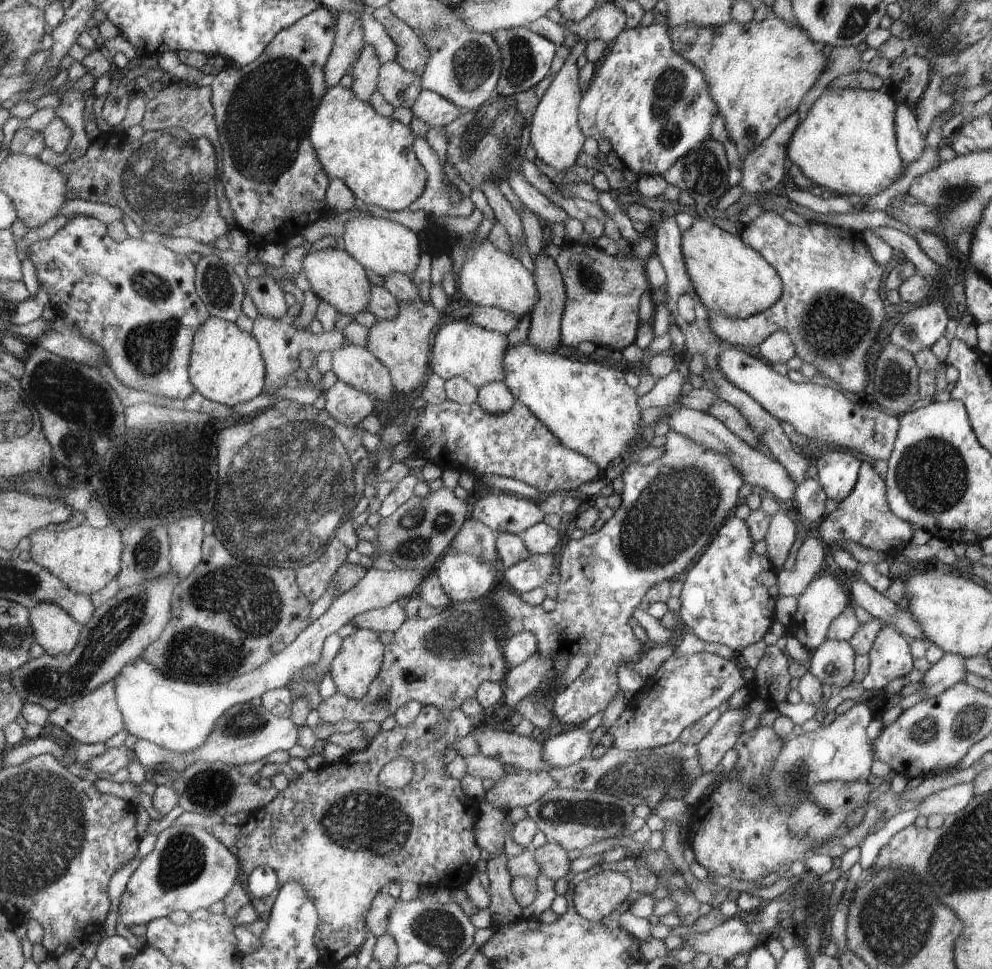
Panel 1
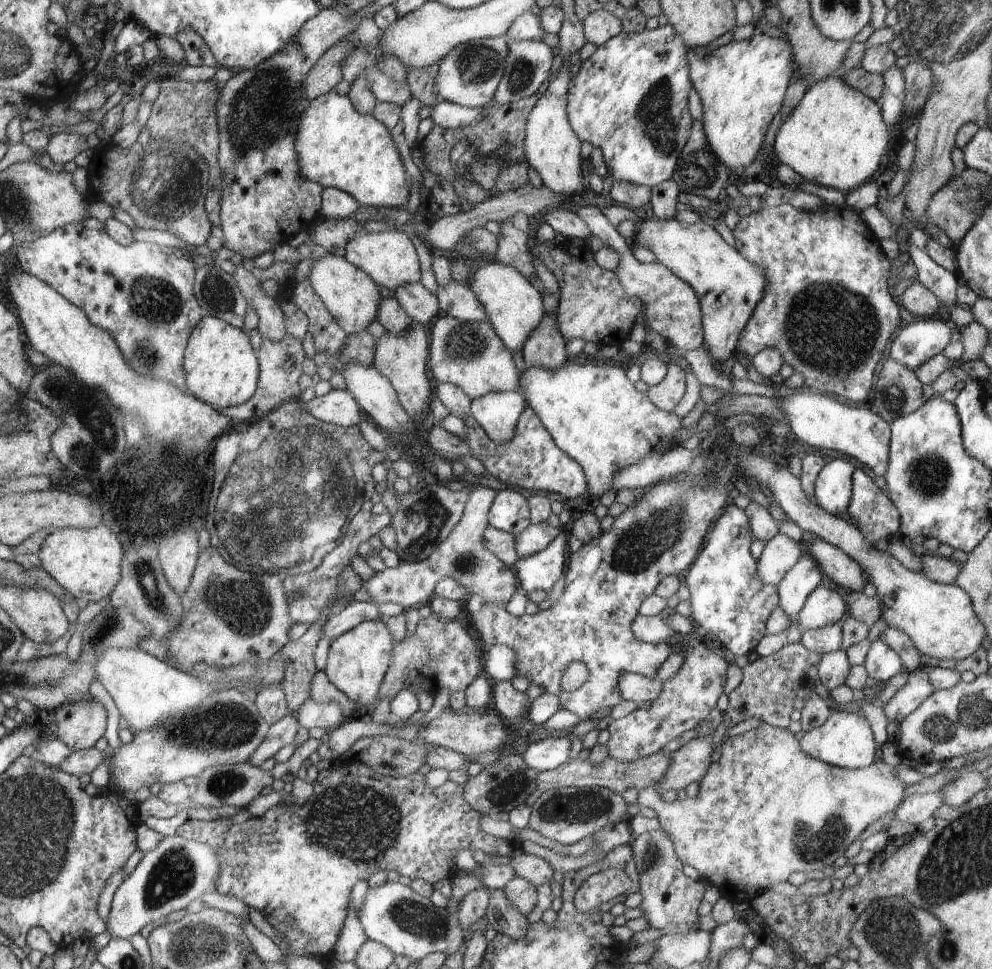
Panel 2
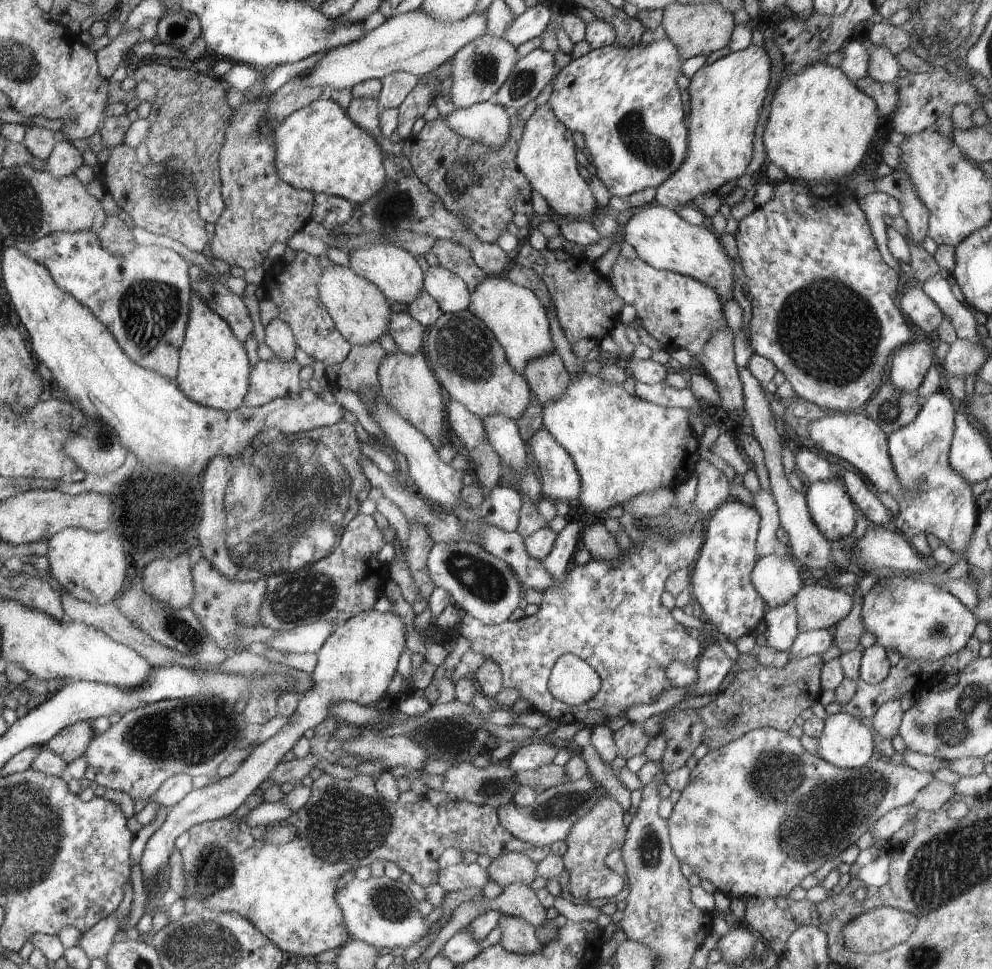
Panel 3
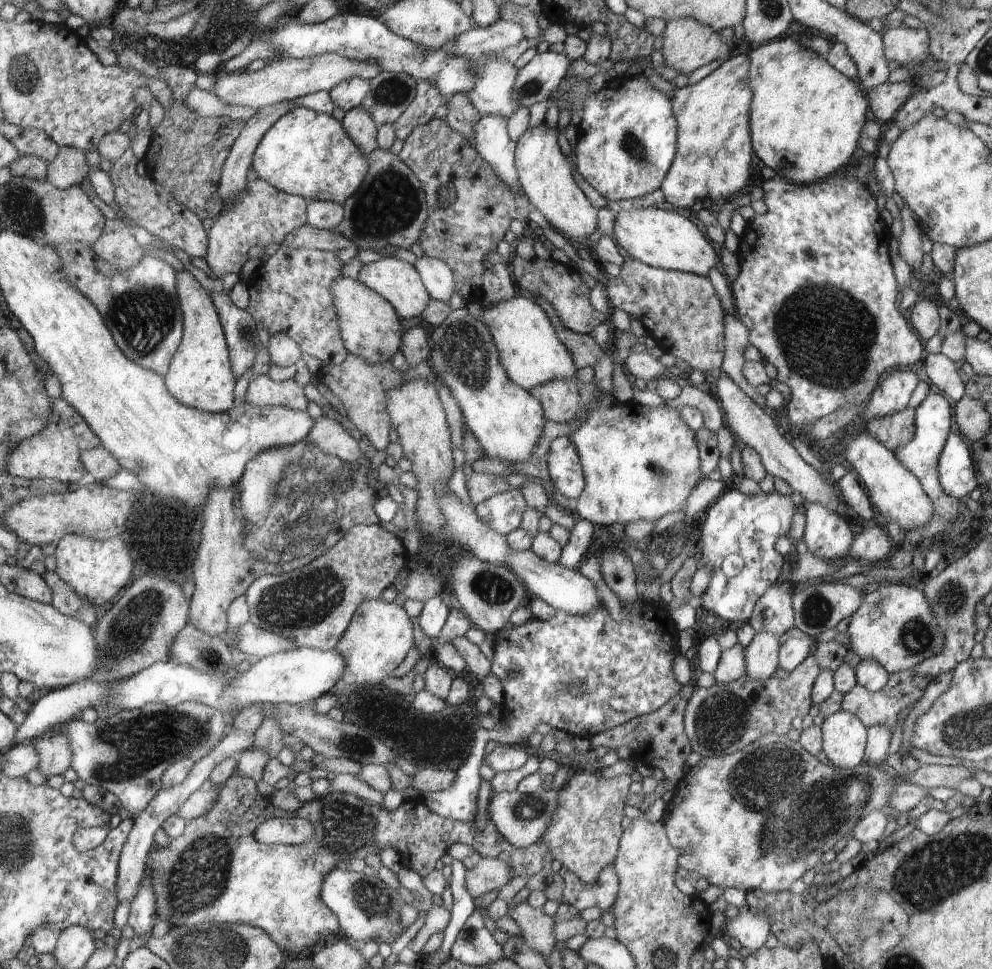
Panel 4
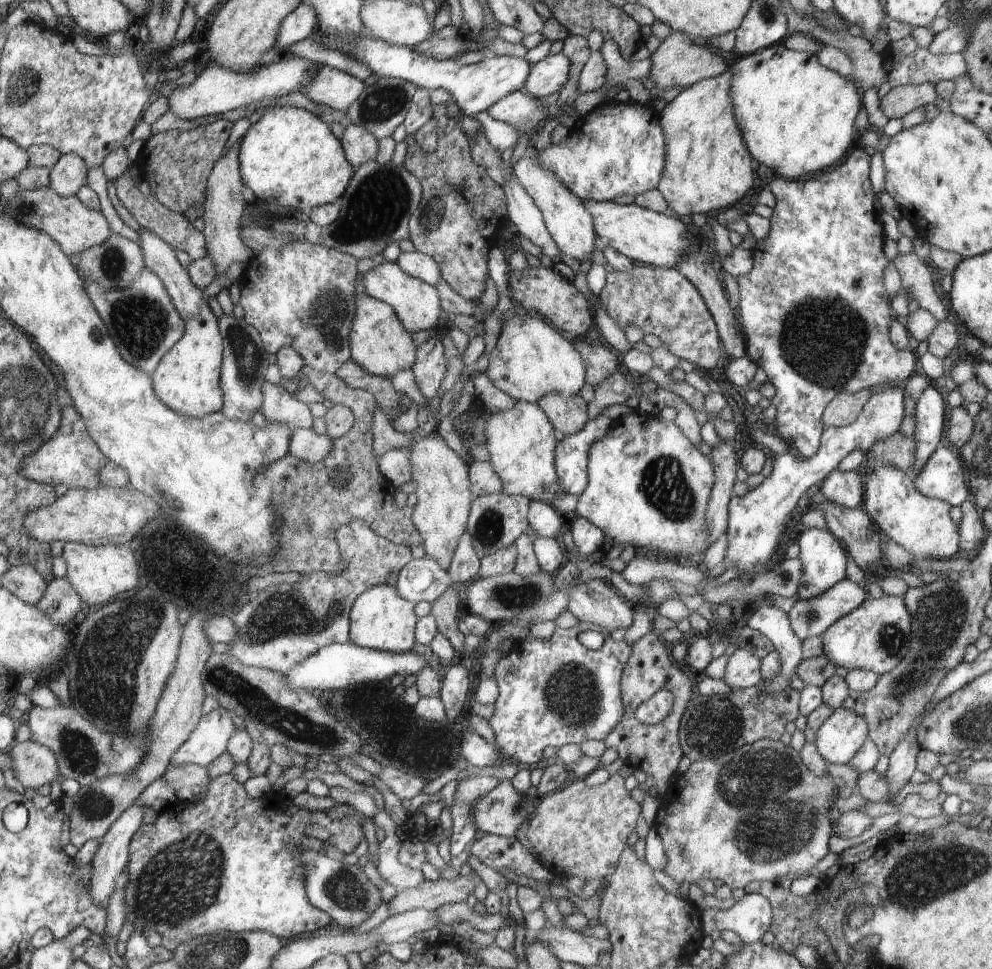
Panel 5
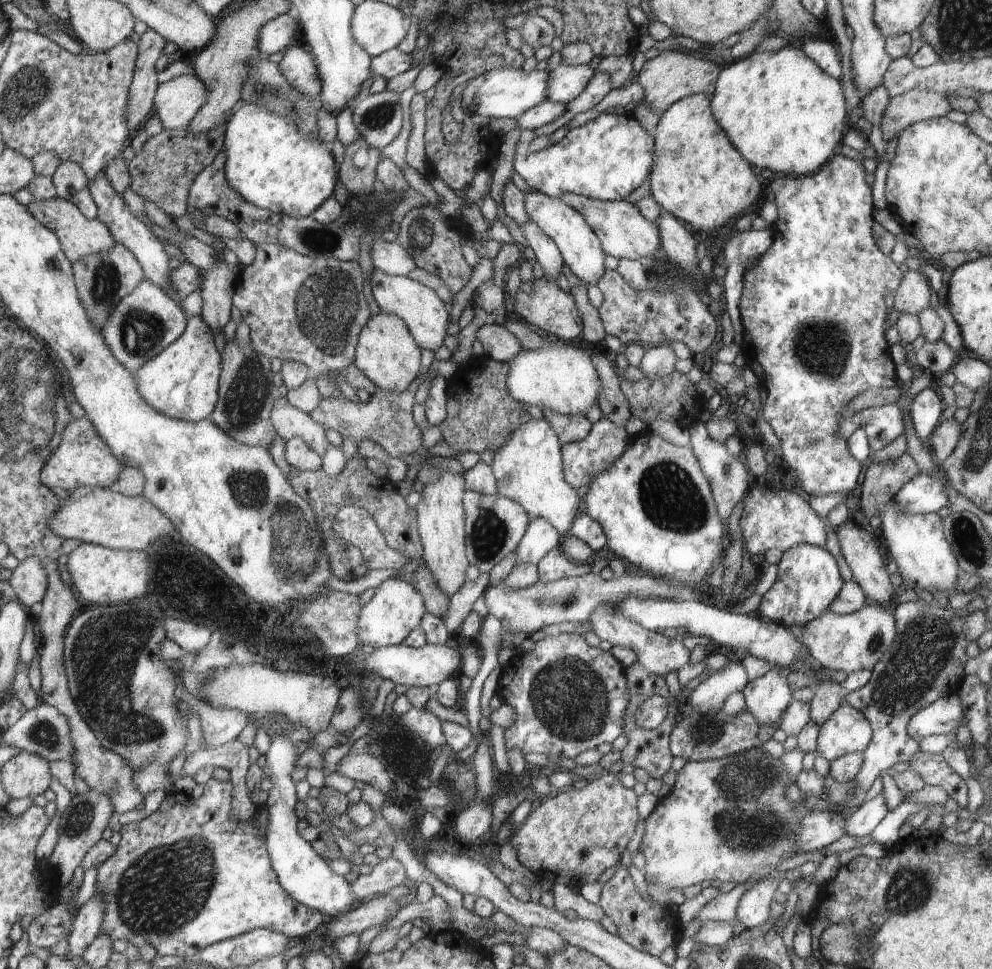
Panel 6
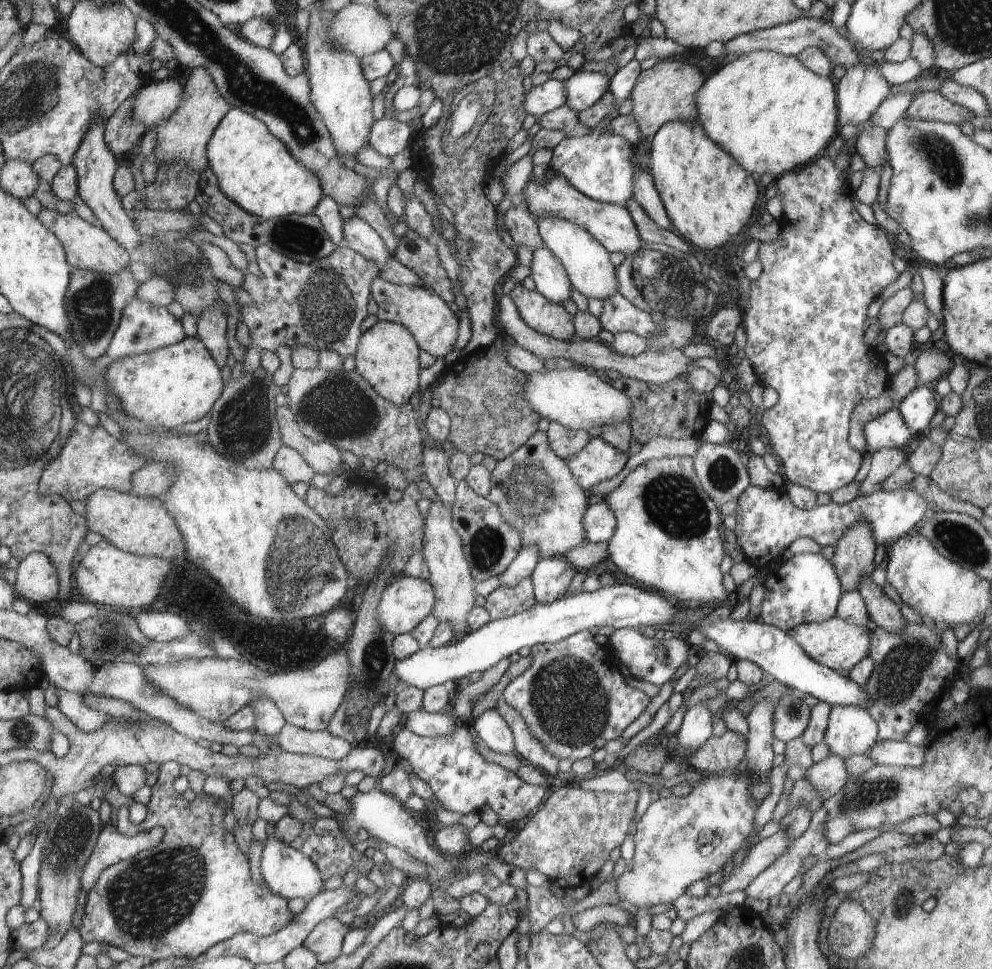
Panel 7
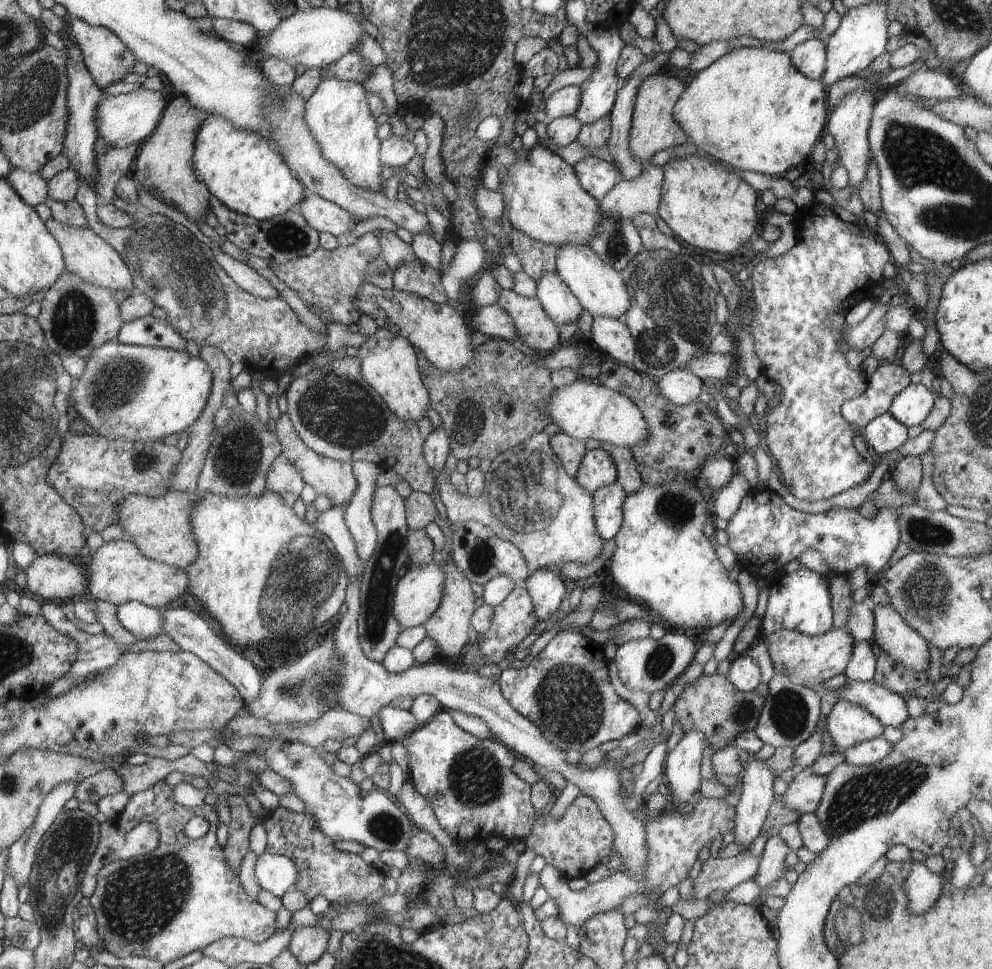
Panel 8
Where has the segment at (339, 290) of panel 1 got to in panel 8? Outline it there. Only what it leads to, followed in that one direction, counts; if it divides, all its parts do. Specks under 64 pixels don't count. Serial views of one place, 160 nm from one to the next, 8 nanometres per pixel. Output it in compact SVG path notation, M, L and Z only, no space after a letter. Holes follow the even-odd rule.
M378 328L372 336L367 337L366 342L358 348L357 356L361 363L361 372L366 384L372 386L374 391L381 395L389 410L392 410L403 422L408 422L408 420L418 422L418 420L422 420L430 410L429 390L426 390L424 380L420 378L421 372L418 372L419 363L416 362L416 352L412 348L413 343L409 339L398 336L398 334L392 334L386 328Z

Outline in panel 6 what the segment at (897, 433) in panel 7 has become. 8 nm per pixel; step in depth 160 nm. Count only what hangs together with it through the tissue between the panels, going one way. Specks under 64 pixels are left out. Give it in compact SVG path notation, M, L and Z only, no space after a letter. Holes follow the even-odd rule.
M897 404L870 407L840 422L840 438L848 438L858 430L864 428L870 442L872 453L881 451L890 445L900 434L905 434L904 418L901 416Z

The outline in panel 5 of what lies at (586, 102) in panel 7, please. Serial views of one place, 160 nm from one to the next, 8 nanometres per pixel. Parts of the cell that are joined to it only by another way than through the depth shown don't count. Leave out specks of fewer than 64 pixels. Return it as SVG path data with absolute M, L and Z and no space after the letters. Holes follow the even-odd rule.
M548 54L540 62L531 64L523 90L538 99L560 92L570 76L570 66L570 60L564 54Z

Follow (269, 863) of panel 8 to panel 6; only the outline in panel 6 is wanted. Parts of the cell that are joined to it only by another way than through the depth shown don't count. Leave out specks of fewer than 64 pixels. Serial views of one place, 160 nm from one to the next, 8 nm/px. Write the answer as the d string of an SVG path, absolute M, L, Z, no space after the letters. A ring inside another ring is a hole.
M267 726L265 728L268 730L270 737L270 748L266 752L266 764L268 765L268 770L270 770L270 780L272 780L272 788L268 791L268 800L265 804L265 808L268 811L270 818L270 824L268 824L268 830L266 830L266 847L268 848L268 858L273 862L273 868L277 871L278 882L282 884L282 888L290 894L290 898L294 898L296 902L304 904L313 910L316 910L323 915L332 916L338 918L346 912L350 912L354 906L359 904L358 898L350 892L350 883L347 882L343 875L334 872L328 862L314 850L311 842L308 842L298 834L297 823L299 822L298 817L295 812L295 805L299 800L296 794L296 783L292 780L292 772L296 769L296 762L302 753L303 746L295 745L290 742L286 736L282 734L276 734L276 732L271 732Z

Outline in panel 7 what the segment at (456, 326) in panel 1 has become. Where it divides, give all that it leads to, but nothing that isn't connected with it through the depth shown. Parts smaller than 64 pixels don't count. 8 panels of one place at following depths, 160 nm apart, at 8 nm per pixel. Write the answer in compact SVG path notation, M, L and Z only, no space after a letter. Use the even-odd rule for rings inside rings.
M546 432L535 433L521 449L498 461L491 482L490 494L485 498L501 508L508 524L520 530L524 548L530 544L540 548L540 559L564 558L574 546L586 541L582 518L592 497L574 478L568 463L550 447Z

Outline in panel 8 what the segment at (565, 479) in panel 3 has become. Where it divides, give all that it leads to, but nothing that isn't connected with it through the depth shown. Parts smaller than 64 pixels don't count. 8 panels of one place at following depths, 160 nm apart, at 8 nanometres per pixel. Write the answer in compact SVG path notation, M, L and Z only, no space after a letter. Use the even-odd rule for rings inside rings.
M602 447L588 450L576 472L576 480L591 493L613 484L618 480L616 460Z

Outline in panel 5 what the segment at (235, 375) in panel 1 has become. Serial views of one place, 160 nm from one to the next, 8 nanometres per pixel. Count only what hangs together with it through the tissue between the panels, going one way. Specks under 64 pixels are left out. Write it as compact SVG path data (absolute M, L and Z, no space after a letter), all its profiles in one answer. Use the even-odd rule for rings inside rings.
M146 229L138 233L137 244L142 248L145 268L158 274L158 278L165 283L174 307L185 320L184 337L162 358L152 375L154 391L169 408L191 418L204 418L208 414L219 412L224 406L223 393L220 390L220 364L223 362L224 348L221 330L218 330L216 324L218 320L169 244Z

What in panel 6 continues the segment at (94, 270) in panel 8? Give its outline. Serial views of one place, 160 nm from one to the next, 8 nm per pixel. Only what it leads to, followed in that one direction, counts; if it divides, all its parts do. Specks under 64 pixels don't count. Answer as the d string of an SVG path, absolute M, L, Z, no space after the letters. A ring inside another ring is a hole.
M55 197L52 199L33 200L28 204L30 214L38 219L38 222L48 227L57 235L64 248L65 255L68 256L70 262L80 261L80 258L96 254L96 252L108 252L114 248L115 241L110 244L110 228L106 226L102 220L97 217L89 217L81 212L76 203Z

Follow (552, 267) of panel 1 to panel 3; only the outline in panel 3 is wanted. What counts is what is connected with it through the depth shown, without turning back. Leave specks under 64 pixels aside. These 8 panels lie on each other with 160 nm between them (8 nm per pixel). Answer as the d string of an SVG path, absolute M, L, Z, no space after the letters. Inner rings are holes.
M555 351L548 357L531 361L524 375L542 407L562 398L571 381L571 376Z

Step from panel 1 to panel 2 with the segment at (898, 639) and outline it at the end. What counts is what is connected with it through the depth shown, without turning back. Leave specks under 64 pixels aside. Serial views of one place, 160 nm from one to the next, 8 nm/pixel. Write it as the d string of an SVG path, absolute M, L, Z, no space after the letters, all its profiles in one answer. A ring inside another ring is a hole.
M876 639L870 643L865 661L867 675L877 682L884 682L901 672L903 663L898 654L886 643Z

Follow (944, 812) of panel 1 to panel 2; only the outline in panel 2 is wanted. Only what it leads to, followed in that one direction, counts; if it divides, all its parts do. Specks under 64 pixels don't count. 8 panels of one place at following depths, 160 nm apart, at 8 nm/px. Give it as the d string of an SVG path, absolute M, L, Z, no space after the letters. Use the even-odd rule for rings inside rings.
M912 793L909 794L895 810L894 819L906 824L919 825L938 808L944 806L941 794Z

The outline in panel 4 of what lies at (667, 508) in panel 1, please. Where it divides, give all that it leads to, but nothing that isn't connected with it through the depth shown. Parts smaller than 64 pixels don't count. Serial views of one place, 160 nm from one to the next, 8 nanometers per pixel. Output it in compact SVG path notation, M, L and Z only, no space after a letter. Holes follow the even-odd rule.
M641 598L630 611L623 607L623 620L614 622L602 601L597 607L585 615L571 615L557 610L554 617L543 621L530 619L523 626L501 629L494 636L495 651L492 658L491 673L500 679L504 698L501 707L501 717L496 719L492 729L478 725L474 731L473 743L468 756L455 770L452 784L441 791L422 793L419 799L437 815L463 823L474 823L478 814L478 790L480 790L479 768L483 764L486 744L498 742L498 745L522 745L530 748L528 738L536 732L536 726L546 722L554 728L564 730L573 737L590 738L595 734L614 729L636 717L658 712L680 690L680 684L674 678L672 664L676 654L680 653L677 646L679 632L674 622L666 626L666 611L662 604L641 602ZM574 676L579 681L581 689L571 691L564 685Z

